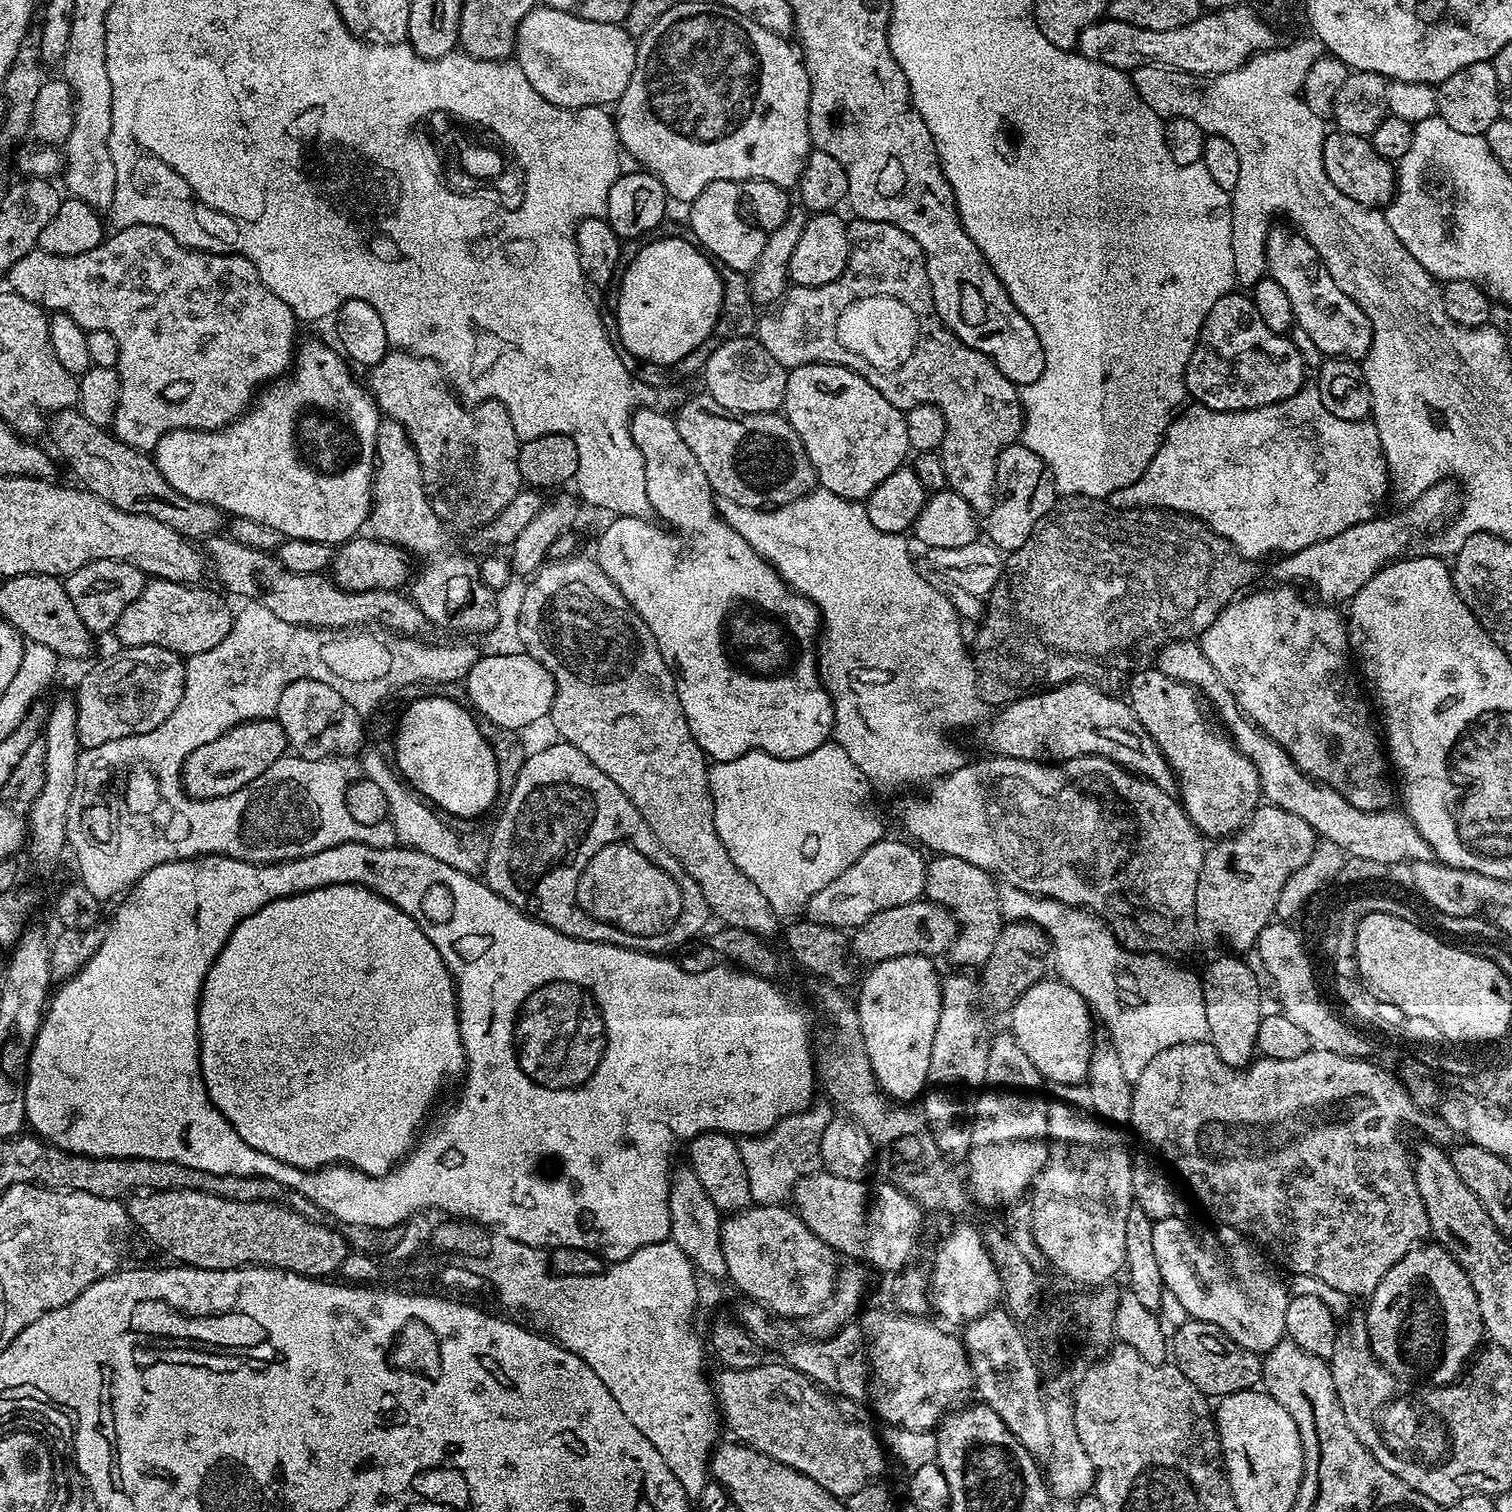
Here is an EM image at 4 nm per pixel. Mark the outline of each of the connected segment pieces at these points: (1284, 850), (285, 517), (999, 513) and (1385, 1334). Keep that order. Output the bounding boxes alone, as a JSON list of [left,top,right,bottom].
[[1195,804,1318,954],[154,340,382,546],[986,442,1057,553],[1367,1246,1485,1386]]

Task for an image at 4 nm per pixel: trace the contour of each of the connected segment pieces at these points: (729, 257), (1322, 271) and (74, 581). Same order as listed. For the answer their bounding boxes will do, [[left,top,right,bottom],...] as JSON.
[[688,180,766,274],[1264,226,1372,361],[64,560,145,634]]

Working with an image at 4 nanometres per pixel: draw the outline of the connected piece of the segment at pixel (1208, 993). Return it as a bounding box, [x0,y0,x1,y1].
[1202,955,1266,1070]

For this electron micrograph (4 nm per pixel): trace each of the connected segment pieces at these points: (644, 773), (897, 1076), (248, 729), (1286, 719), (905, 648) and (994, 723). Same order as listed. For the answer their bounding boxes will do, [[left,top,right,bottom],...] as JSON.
[[516,554,778,938],[855,956,942,1102],[182,718,289,800],[1199,582,1391,810],[722,487,986,788],[984,680,1178,793]]

